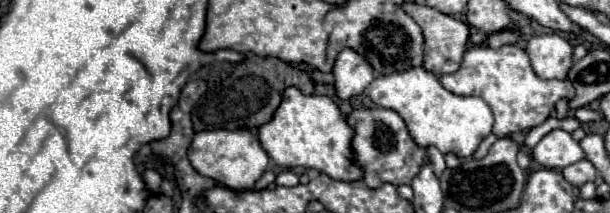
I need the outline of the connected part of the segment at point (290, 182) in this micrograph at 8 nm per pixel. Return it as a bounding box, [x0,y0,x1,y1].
[276,170,300,187]

